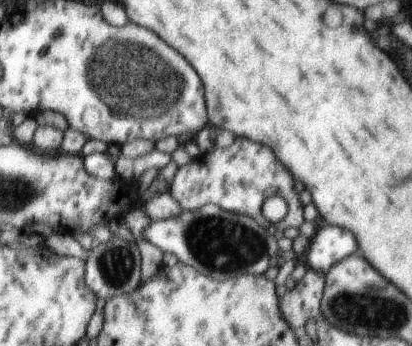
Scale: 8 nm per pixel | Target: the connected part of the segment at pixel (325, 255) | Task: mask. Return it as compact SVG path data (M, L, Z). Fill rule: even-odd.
M321 227L310 240L307 263L309 268L327 275L337 261L351 255L355 249L357 245L349 231L339 227Z

